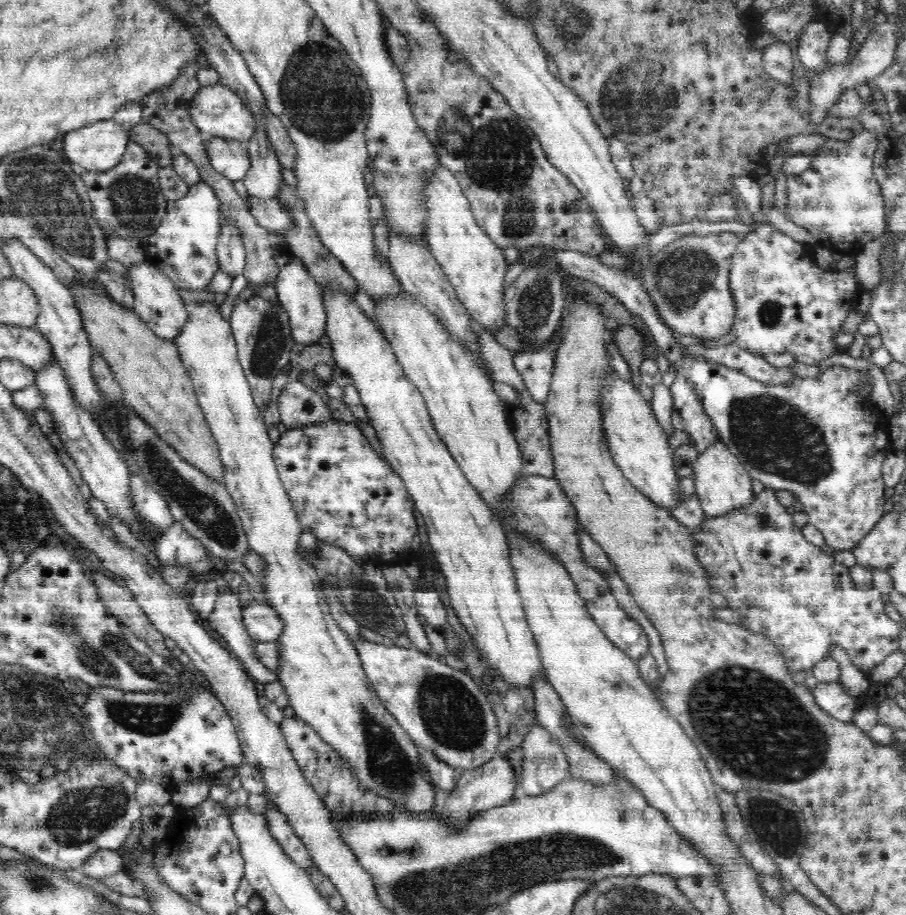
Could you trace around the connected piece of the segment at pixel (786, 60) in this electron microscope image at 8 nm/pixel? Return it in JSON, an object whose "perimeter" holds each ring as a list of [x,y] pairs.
{"perimeter":[[[778,42],[767,46],[763,50],[762,61],[764,61],[764,71],[772,79],[788,85],[794,82],[794,72],[792,71],[792,48],[786,42]]]}

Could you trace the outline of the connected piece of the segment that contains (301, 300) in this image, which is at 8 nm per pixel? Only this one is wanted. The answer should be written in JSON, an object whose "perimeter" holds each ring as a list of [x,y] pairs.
{"perimeter":[[[294,257],[278,271],[274,282],[277,300],[288,313],[293,339],[305,346],[314,344],[326,330],[326,314],[324,303],[321,302],[320,285],[314,280],[306,271],[304,263]]]}

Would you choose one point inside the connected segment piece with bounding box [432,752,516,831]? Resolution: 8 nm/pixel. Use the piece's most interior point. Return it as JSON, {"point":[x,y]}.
{"point":[492,785]}

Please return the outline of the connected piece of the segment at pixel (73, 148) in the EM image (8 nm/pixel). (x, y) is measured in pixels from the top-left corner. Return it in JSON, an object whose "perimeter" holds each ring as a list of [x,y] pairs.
{"perimeter":[[[113,119],[102,120],[67,132],[63,138],[63,154],[87,171],[105,171],[122,160],[129,137]]]}

